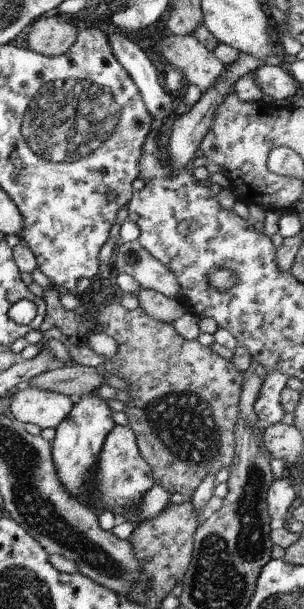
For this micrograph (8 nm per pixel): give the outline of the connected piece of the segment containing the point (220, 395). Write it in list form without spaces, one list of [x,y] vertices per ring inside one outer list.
[[[53,285],[43,290],[47,314],[54,320],[56,328],[69,339],[80,342],[100,332],[112,337],[117,342],[117,351],[111,359],[106,360],[109,372],[111,368],[114,368],[114,372],[120,372],[120,361],[128,359],[127,391],[130,398],[123,412],[128,417],[130,428],[138,436],[139,451],[151,465],[157,482],[169,493],[179,492],[190,499],[206,477],[215,476],[222,468],[230,470],[236,456],[234,432],[239,420],[239,398],[246,374],[238,371],[230,360],[224,360],[216,354],[210,346],[204,346],[196,339],[184,340],[172,324],[149,317],[140,307],[128,310],[121,303],[113,302],[87,318],[84,317],[81,305],[74,310],[67,310],[62,306],[62,292]]]

